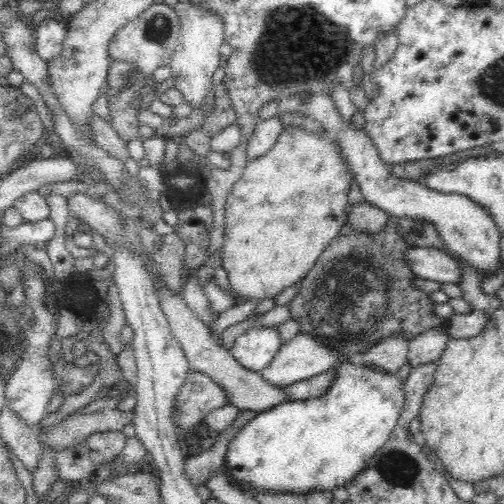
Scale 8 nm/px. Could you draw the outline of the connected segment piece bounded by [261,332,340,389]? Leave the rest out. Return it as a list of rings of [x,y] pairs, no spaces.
[[[299,332],[279,348],[272,362],[261,373],[268,383],[283,389],[331,370],[338,362],[338,351],[320,343],[312,335]]]

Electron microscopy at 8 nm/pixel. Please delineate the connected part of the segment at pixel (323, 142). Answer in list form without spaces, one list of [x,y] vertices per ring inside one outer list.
[[[285,126],[270,150],[247,160],[242,176],[228,192],[225,234],[220,248],[222,265],[238,300],[273,298],[308,274],[318,256],[340,235],[344,222],[347,222],[350,174],[349,165],[327,135],[310,133],[302,127]]]

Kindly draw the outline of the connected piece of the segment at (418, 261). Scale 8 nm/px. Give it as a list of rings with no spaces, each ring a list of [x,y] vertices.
[[[410,247],[405,252],[405,262],[414,274],[426,280],[457,284],[461,277],[459,262],[453,258],[452,253],[448,254],[439,248]]]

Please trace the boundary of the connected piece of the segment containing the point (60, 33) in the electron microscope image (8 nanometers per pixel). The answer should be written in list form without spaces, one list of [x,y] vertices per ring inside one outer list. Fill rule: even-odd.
[[[46,19],[34,27],[35,51],[45,60],[52,62],[60,50],[67,36],[67,27],[54,19]]]

